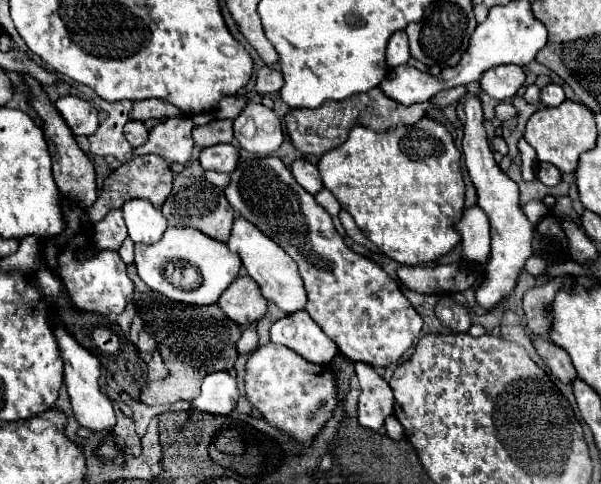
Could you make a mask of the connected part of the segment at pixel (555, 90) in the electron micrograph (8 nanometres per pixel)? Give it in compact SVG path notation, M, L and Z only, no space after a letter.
M547 84L545 88L541 88L541 102L543 106L559 106L565 100L563 88L557 84Z

